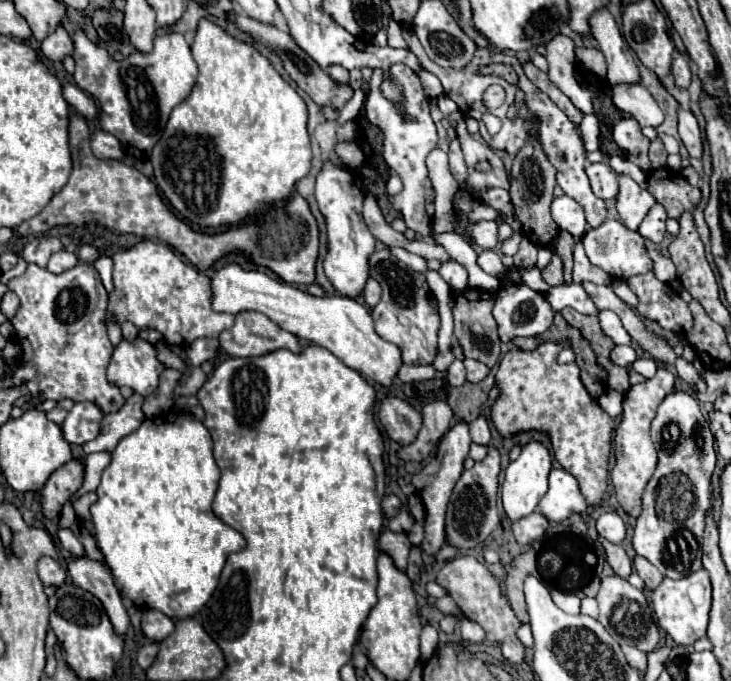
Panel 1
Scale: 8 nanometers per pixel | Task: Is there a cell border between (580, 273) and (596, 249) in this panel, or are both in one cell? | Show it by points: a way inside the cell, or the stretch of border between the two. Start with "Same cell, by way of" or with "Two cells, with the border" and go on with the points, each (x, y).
Two cells, with the border (579, 244), (584, 246), (587, 258), (595, 266), (599, 266), (599, 268), (607, 272), (613, 279)

